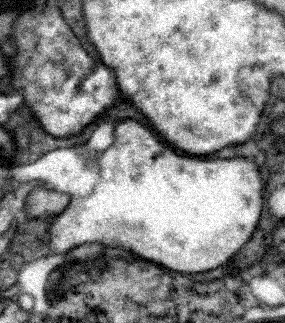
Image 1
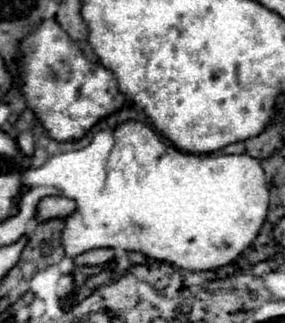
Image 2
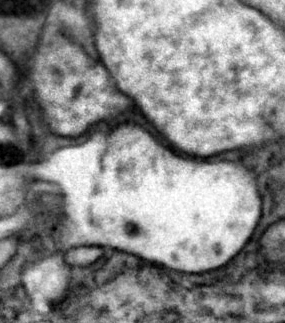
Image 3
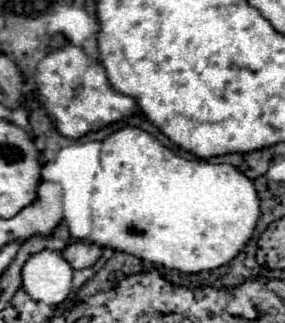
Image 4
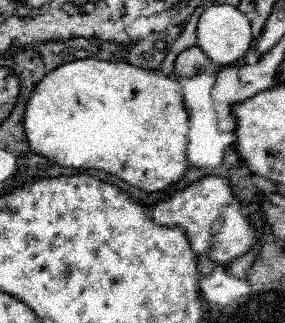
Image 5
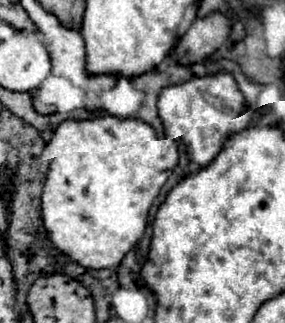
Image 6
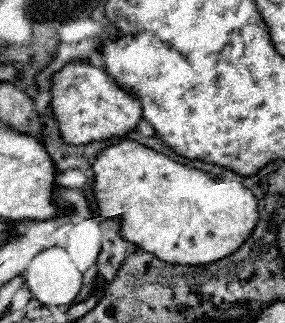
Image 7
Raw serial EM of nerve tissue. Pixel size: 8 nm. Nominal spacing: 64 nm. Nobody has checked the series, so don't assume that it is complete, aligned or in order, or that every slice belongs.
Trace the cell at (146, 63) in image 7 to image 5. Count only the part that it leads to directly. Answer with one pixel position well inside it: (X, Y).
(124, 293)

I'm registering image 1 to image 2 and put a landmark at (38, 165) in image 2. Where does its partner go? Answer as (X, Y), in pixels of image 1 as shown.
(34, 159)

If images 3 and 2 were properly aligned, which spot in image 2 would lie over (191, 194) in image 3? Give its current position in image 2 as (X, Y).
(197, 191)

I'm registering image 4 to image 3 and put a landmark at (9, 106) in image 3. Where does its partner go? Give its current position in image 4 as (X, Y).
(9, 106)

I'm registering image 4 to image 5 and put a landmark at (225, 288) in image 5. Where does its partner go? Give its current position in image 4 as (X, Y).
(77, 26)

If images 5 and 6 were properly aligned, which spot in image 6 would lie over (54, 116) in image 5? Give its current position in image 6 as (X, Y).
(92, 240)

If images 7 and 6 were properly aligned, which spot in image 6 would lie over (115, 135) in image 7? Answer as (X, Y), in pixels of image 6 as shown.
(179, 143)

